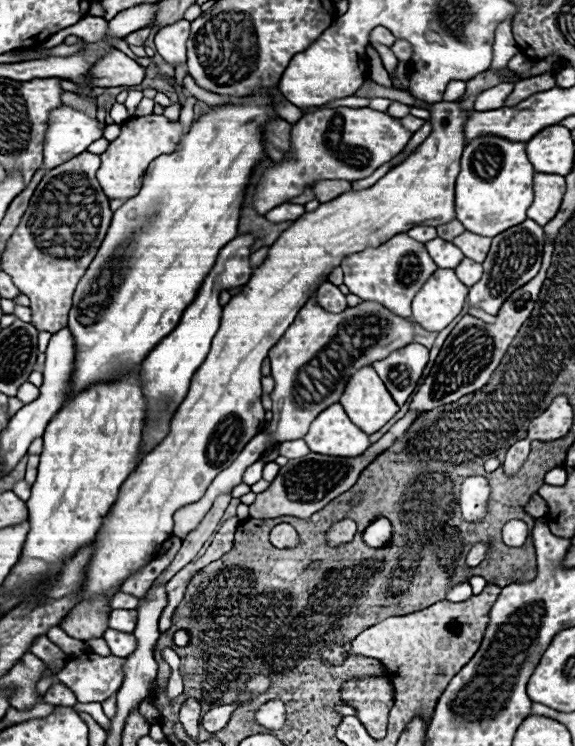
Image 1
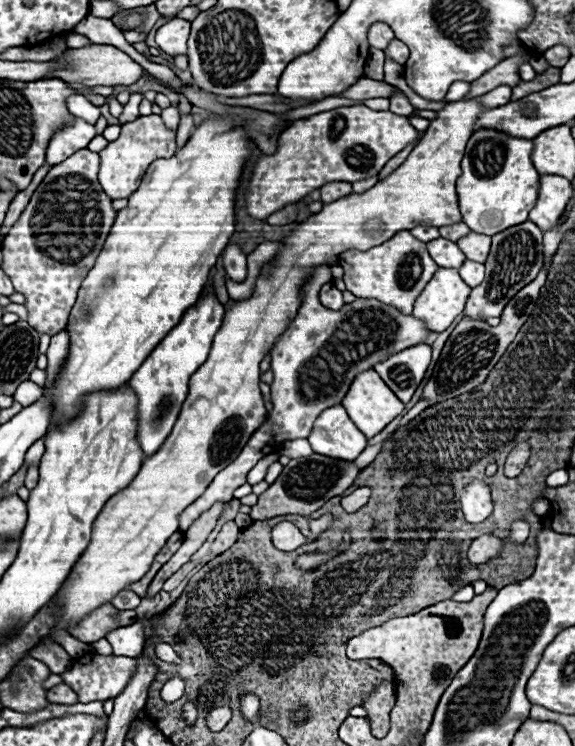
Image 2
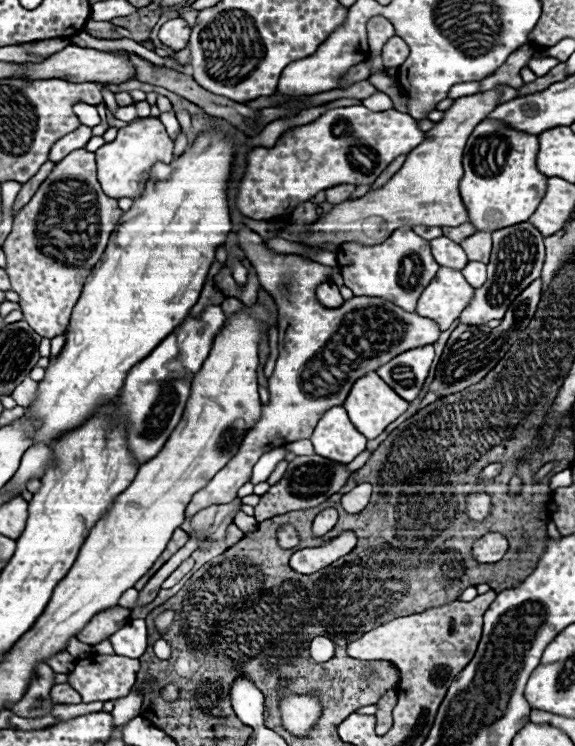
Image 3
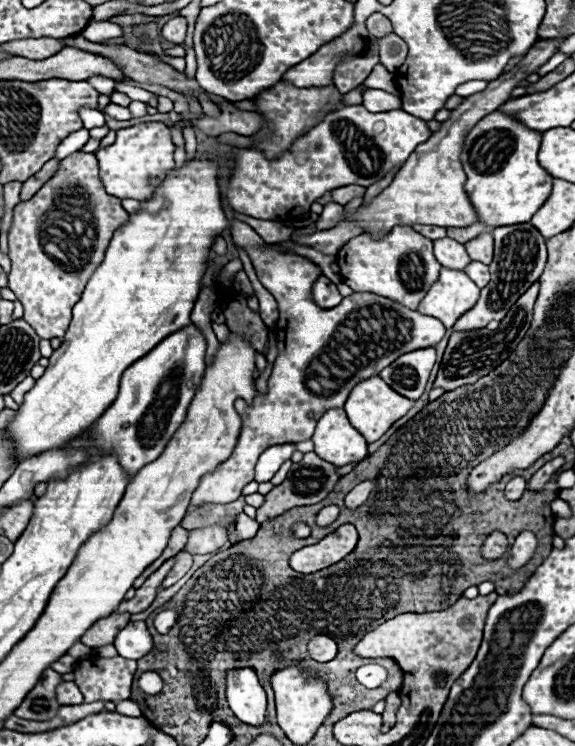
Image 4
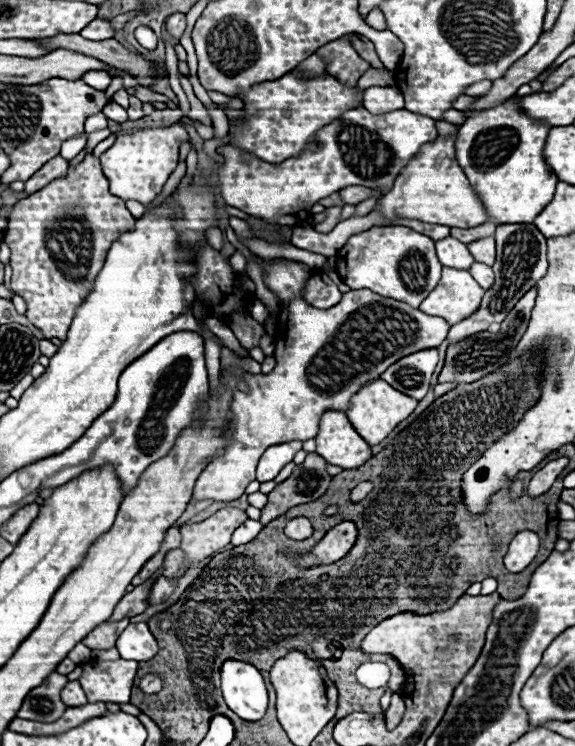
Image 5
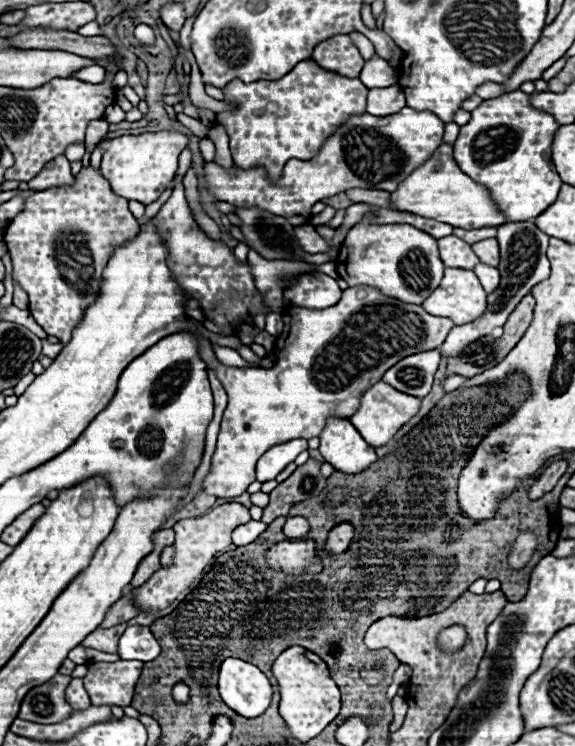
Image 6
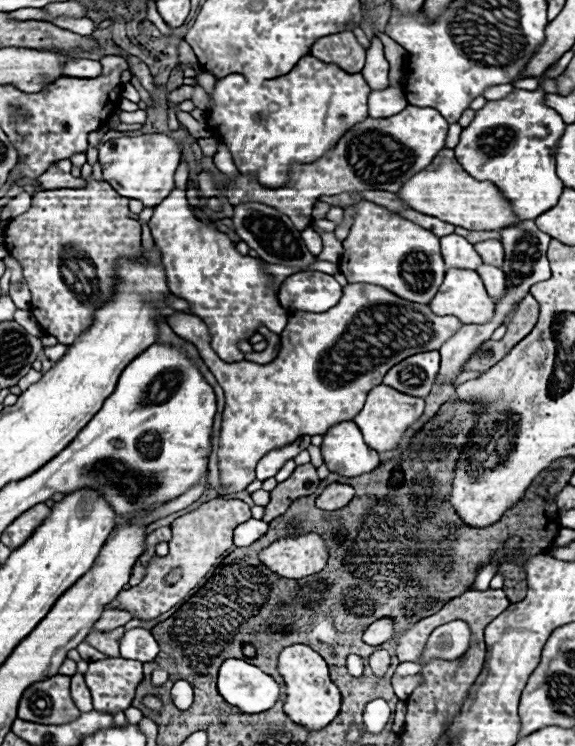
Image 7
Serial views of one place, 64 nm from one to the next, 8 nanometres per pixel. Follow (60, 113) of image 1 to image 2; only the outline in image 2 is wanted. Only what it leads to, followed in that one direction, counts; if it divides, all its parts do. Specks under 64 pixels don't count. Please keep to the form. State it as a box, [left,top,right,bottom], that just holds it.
[46,116,98,166]

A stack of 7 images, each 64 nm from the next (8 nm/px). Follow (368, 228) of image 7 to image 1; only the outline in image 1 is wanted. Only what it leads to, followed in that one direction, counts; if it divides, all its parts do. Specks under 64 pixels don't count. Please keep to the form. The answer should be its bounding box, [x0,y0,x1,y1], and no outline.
[342,234,438,318]

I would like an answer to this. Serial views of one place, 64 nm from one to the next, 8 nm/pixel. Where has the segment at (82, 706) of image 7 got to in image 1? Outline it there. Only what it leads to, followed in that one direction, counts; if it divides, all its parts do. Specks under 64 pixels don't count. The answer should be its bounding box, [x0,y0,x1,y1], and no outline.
[42,684,76,706]

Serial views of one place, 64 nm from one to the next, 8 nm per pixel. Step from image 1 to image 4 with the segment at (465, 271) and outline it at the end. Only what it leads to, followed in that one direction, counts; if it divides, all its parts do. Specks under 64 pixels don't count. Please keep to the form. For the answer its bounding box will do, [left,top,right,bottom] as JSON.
[464,262,490,288]

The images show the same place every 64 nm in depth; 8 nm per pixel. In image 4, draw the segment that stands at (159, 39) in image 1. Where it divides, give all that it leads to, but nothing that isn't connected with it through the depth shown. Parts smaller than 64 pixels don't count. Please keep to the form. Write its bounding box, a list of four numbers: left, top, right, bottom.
[162,16,186,46]

